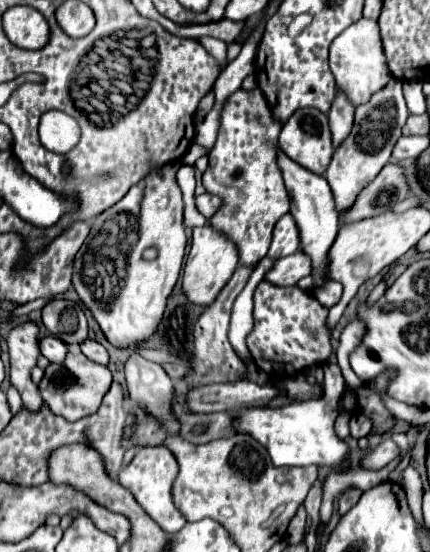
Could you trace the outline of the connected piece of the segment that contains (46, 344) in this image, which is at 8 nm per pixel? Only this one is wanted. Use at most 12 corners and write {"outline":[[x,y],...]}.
{"outline":[[54,336],[40,340],[50,362],[64,362],[68,346]]}

